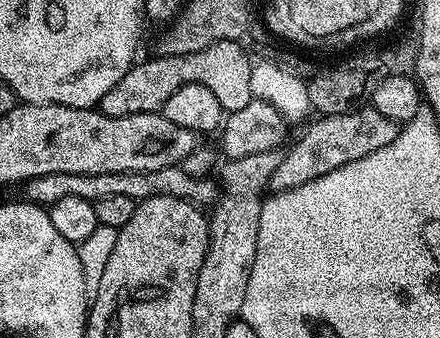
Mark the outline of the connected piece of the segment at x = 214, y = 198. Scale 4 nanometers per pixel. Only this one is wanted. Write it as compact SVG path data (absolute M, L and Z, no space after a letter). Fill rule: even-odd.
M181 165L158 168L154 172L122 172L121 174L75 174L58 172L50 176L38 176L23 183L23 197L35 206L50 207L65 196L82 196L82 200L95 204L106 196L130 196L137 200L154 196L174 196L192 203L193 206L211 208L218 201L218 182L212 176L190 176Z

